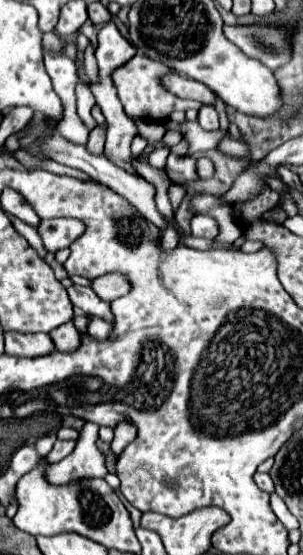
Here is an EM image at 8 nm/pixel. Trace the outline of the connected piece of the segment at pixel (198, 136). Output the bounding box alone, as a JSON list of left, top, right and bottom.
[180,121,229,156]

